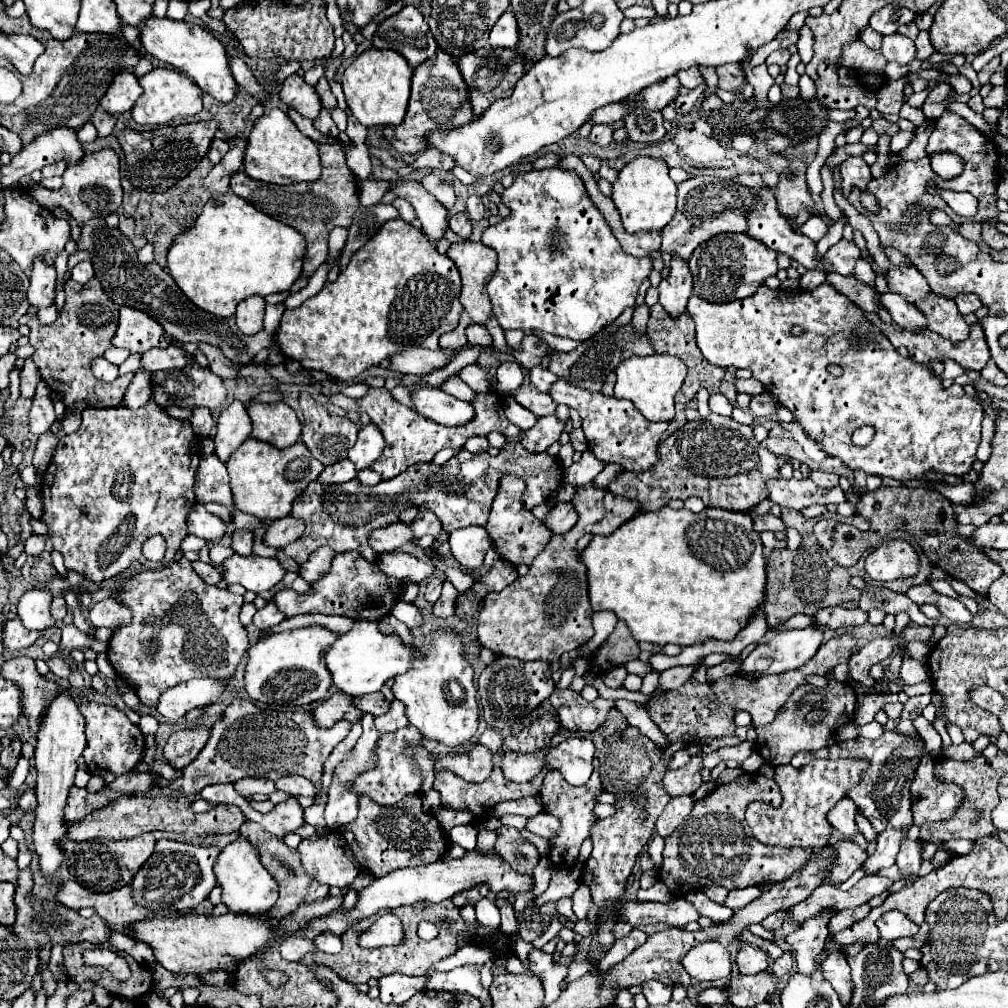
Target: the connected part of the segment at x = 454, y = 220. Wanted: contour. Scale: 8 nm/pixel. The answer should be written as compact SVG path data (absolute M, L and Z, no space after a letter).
M457 212L449 218L449 228L459 234L461 238L469 238L471 236L471 220L467 218L465 212Z

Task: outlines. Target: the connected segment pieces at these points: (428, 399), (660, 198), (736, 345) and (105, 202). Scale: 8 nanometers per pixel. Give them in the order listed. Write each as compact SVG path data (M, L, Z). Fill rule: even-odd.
M429 386L415 388L411 390L411 400L419 414L437 424L463 426L475 416L473 406L469 402L445 394L441 388L429 388Z
M639 156L619 172L619 178L613 182L611 198L617 206L623 226L629 234L661 230L671 222L671 218L675 214L677 184L669 178L669 166L663 160Z
M827 282L817 286L813 292L771 290L763 284L753 296L727 304L711 304L699 296L691 296L687 312L697 326L699 350L709 364L723 370L749 368L753 376L763 382L765 390L795 416L793 422L805 430L807 438L815 440L825 454L839 458L847 468L897 482L921 480L927 470L955 476L963 476L973 470L973 462L977 460L975 452L981 442L984 416L981 403L967 395L961 385L953 384L945 390L941 378L931 368L907 360L899 356L891 344L875 340L877 336L871 334L871 328L875 326L869 324L869 320L847 296L839 294ZM793 326L801 326L805 332L801 336L793 336ZM827 364L839 364L843 368L843 376L829 376ZM865 424L873 424L877 432L871 444L861 448L851 442L851 434L855 428Z
M109 148L99 150L95 154L87 154L81 160L81 164L69 166L65 170L61 190L55 192L47 190L47 198L49 202L57 202L57 206L69 210L79 226L83 226L87 220L95 216L107 218L121 206L121 198L123 198L123 188L119 180L119 156Z

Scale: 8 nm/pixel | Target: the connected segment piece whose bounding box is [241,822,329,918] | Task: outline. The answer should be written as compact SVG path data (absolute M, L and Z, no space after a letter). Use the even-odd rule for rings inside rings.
M245 822L241 826L241 834L247 836L259 848L263 866L273 874L273 878L279 884L279 900L271 908L271 914L275 918L289 916L291 912L295 912L295 908L299 904L311 904L313 900L325 900L329 896L329 886L319 884L311 876L307 876L307 872L303 870L303 866L299 866L299 854L297 854L297 850L289 850L281 838L271 836L263 828L259 828L259 824L255 824L255 822Z

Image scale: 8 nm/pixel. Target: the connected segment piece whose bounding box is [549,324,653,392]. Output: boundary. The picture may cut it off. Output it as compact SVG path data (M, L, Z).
M631 324L627 326L607 326L603 328L599 334L595 334L591 340L581 342L575 350L571 352L561 352L555 354L549 362L549 370L553 374L557 374L559 378L567 380L573 386L581 386L587 388L591 392L601 392L601 386L607 378L607 374L611 370L617 368L617 364L621 364L623 360L631 358L631 356L645 356L645 354L653 354L653 348L647 340L647 336L635 336Z

